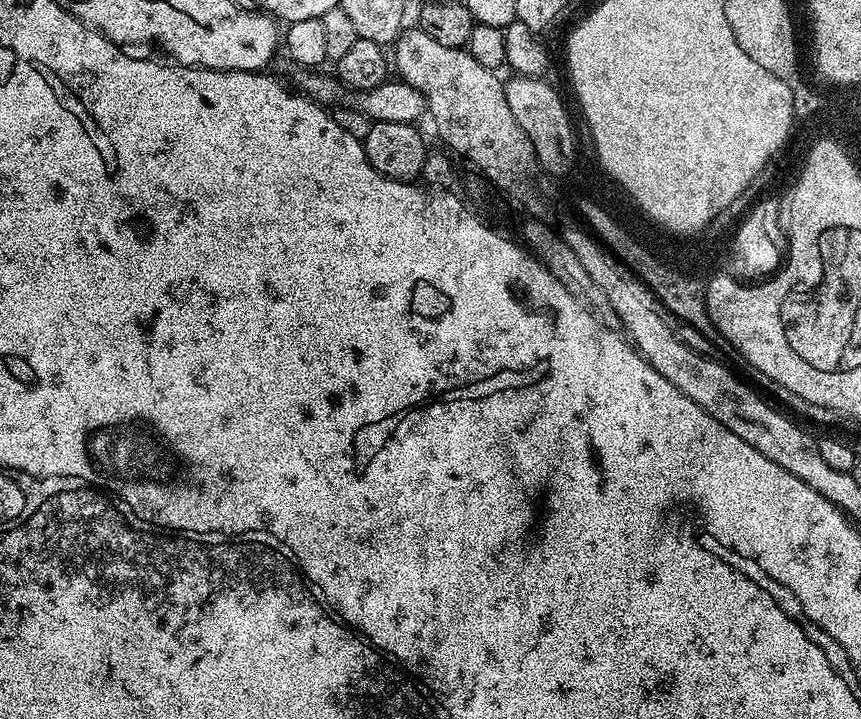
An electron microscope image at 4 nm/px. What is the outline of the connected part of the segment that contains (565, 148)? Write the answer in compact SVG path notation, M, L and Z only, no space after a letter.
M519 74L511 78L513 80L504 80L504 93L506 102L514 114L514 122L518 122L526 138L530 138L536 151L536 159L540 161L544 172L552 178L566 175L576 160L576 136L572 133L573 117L565 97L560 97L544 78Z

